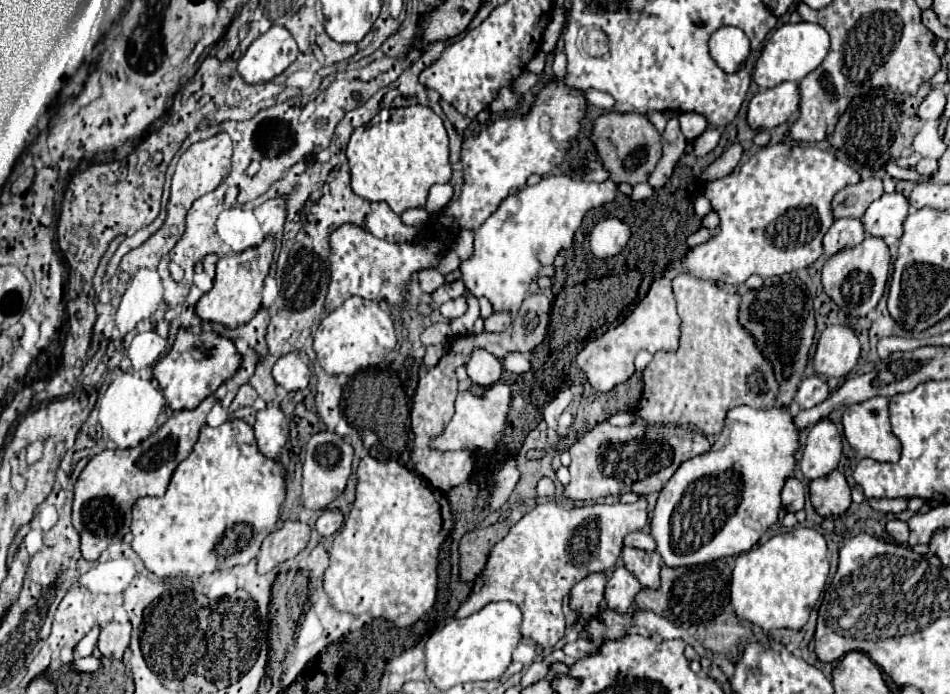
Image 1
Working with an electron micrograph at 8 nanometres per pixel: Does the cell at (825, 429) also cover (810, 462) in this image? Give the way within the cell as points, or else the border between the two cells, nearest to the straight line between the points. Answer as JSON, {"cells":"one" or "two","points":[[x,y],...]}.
{"cells":"one","points":[[822,448]]}

